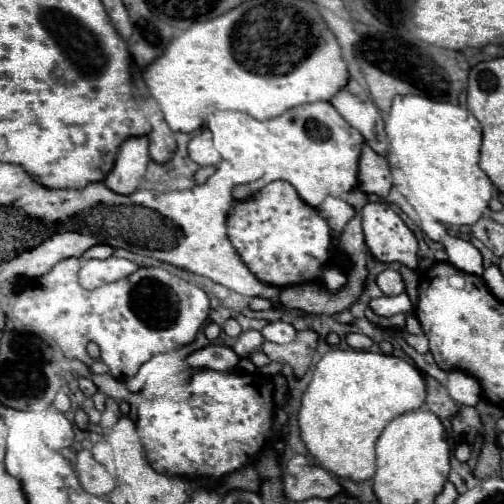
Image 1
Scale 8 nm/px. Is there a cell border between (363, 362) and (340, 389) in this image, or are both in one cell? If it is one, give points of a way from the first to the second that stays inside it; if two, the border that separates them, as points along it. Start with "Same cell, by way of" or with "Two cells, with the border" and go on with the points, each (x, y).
Same cell, by way of (342, 374)

